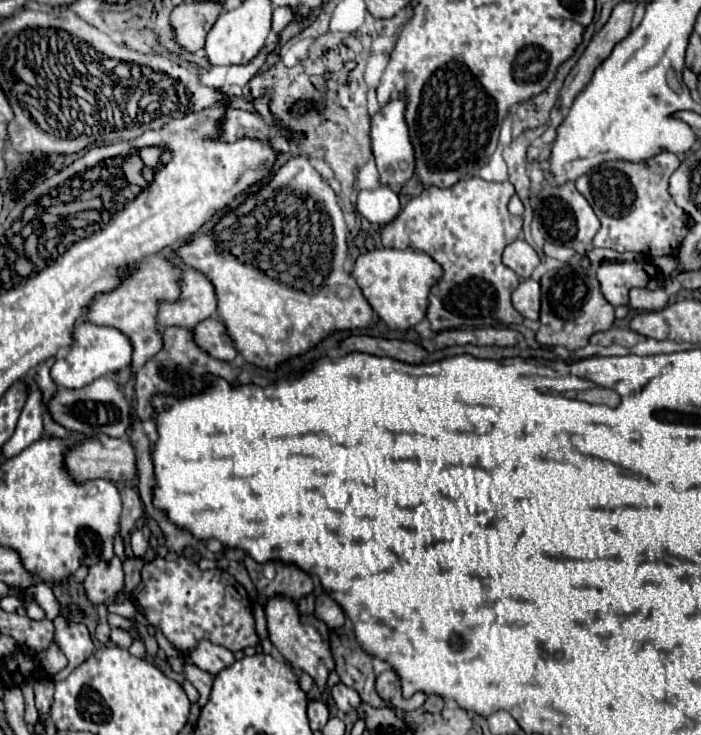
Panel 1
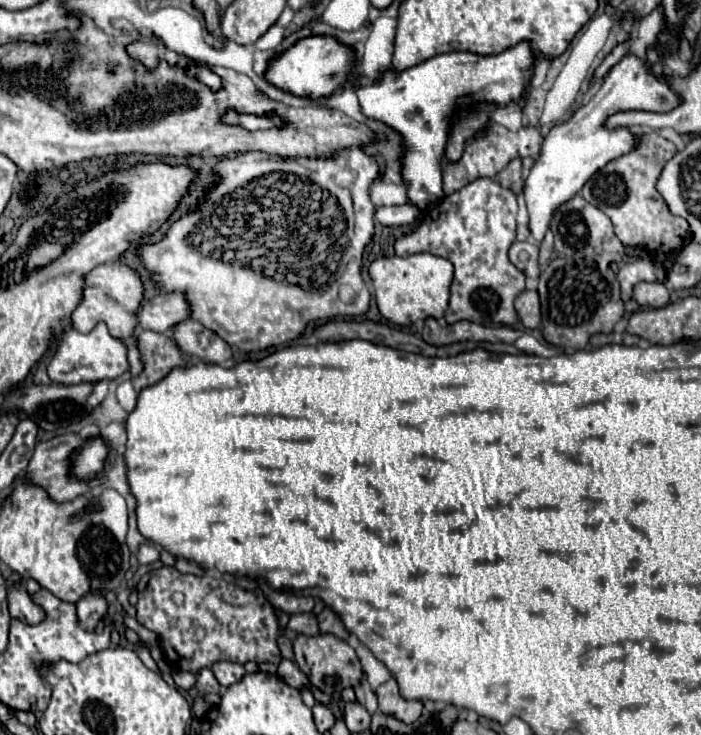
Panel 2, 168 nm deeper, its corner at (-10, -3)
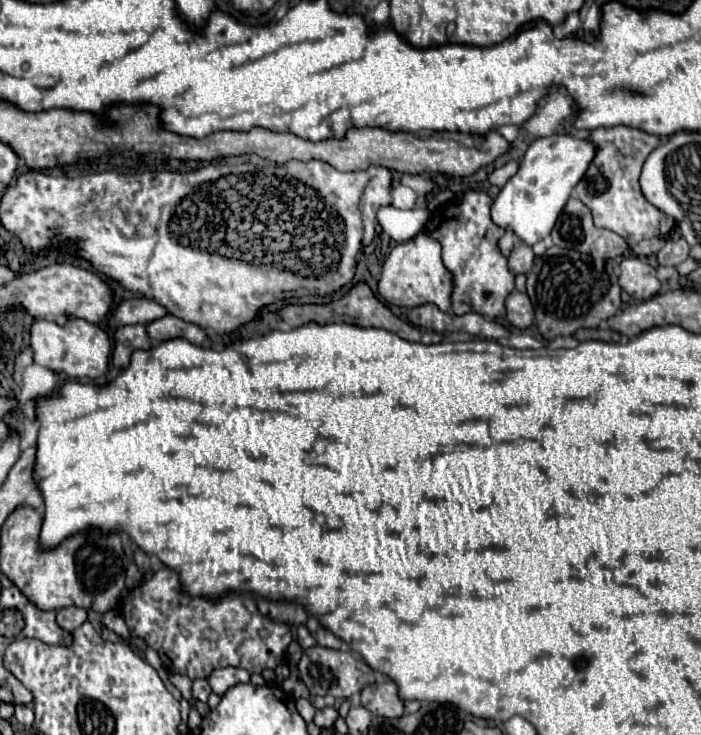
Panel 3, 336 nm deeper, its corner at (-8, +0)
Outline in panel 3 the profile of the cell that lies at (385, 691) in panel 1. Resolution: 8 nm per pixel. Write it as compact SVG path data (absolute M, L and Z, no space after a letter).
M393 680L365 686L361 692L361 706L383 718L401 718L405 712L403 700L397 694L397 684Z

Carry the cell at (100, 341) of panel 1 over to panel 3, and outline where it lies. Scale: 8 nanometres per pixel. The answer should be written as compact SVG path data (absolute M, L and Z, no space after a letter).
M73 318L67 326L57 326L55 322L37 320L31 326L31 346L35 364L65 374L69 378L101 378L109 370L109 356L113 354L113 342L105 328L99 328L87 320Z

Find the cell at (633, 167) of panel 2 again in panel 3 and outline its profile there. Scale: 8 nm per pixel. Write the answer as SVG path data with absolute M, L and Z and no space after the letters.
M629 126L597 128L589 140L593 140L599 150L589 170L585 172L581 182L575 186L575 192L577 192L577 198L593 212L595 224L619 234L629 244L637 244L643 238L669 236L675 230L677 222L671 216L665 216L653 204L649 204L649 200L645 200L639 186L641 168L649 152L653 152L653 148L661 144L661 140L653 134L641 132L639 128L629 128Z

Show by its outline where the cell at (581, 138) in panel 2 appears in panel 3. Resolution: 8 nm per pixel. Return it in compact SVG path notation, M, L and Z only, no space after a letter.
M571 132L537 138L525 152L525 158L517 174L501 188L493 202L491 218L501 228L511 228L519 240L533 246L535 242L549 236L561 208L571 196L581 176L585 176L597 146L587 138L575 138Z

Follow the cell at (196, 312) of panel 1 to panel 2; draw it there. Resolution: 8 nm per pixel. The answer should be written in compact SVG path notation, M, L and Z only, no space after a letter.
M161 293L145 301L139 309L139 327L157 333L167 333L175 323L189 319L189 307L179 293Z

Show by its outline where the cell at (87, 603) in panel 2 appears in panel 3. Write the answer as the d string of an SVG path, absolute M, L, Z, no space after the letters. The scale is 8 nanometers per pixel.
M69 606L69 608L57 610L57 622L59 622L59 626L65 628L65 630L69 630L69 632L77 630L85 620L87 620L87 610L85 608Z

